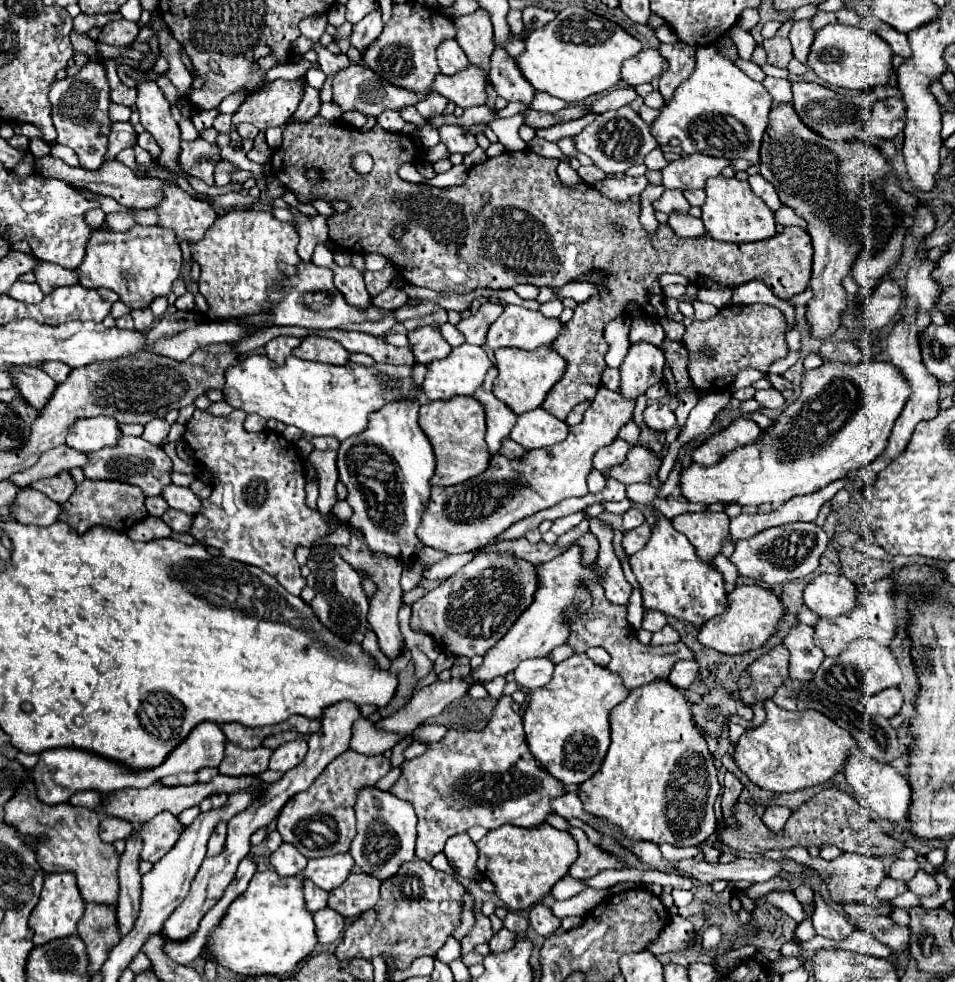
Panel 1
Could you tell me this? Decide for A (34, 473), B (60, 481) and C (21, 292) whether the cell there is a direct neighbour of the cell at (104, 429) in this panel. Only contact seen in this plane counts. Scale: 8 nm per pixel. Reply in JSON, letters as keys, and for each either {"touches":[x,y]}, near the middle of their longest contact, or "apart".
{"A":{"touches":[74,448]},"B":"apart","C":"apart"}

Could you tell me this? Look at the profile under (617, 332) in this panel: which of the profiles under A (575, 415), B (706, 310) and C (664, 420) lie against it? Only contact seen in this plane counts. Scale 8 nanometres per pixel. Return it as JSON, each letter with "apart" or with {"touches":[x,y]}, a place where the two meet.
{"A":"apart","B":"apart","C":"apart"}

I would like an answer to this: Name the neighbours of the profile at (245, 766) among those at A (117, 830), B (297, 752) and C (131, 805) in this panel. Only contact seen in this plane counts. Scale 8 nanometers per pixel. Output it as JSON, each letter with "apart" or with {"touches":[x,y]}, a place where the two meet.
{"A":"apart","B":{"touches":[269,759]},"C":{"touches":[234,776]}}

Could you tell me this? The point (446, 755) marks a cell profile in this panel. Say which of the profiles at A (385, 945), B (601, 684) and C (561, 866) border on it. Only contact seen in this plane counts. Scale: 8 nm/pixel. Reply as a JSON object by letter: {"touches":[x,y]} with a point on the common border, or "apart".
{"A":{"touches":[423,859]},"B":{"touches":[526,741]},"C":{"touches":[518,826]}}

